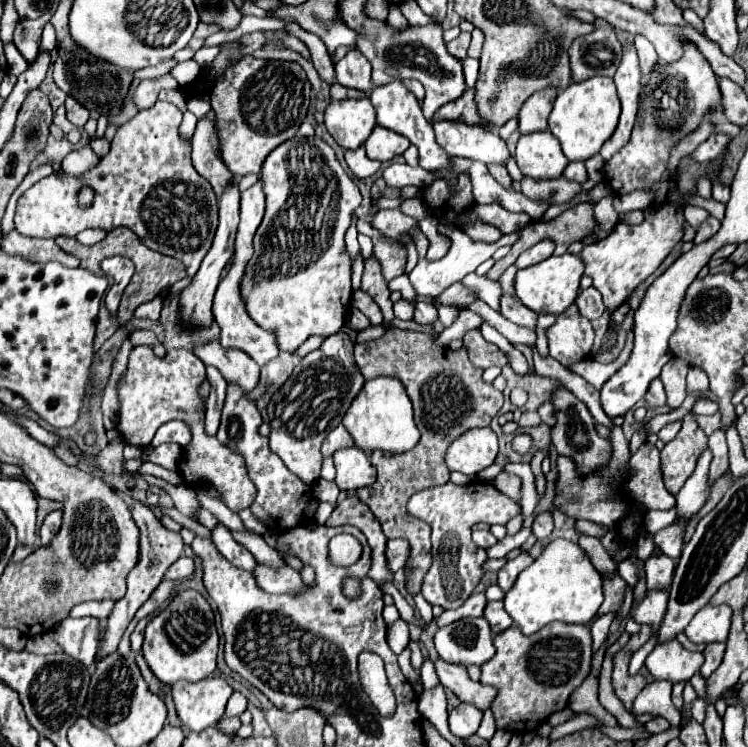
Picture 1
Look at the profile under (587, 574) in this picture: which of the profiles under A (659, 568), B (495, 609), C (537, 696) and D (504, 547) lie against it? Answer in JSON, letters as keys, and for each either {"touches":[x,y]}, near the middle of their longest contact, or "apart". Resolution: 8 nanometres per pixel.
{"A":"apart","B":{"touches":[507,613]},"C":{"touches":[549,623]},"D":"apart"}

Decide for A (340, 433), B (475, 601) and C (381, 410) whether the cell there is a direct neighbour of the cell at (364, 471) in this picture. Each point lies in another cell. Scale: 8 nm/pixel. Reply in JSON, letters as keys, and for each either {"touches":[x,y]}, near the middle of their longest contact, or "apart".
{"A":{"touches":[342,448]},"B":"apart","C":{"touches":[362,449]}}

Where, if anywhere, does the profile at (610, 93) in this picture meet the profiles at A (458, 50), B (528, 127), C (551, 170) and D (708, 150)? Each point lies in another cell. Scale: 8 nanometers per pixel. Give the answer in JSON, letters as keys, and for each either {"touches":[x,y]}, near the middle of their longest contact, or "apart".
{"A":"apart","B":{"touches":[551,110]},"C":{"touches":[560,144]},"D":"apart"}

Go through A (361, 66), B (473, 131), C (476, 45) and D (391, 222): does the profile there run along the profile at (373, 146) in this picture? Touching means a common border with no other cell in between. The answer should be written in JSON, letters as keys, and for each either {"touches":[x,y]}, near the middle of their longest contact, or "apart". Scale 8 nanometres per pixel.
{"A":"apart","B":"apart","C":"apart","D":"apart"}

